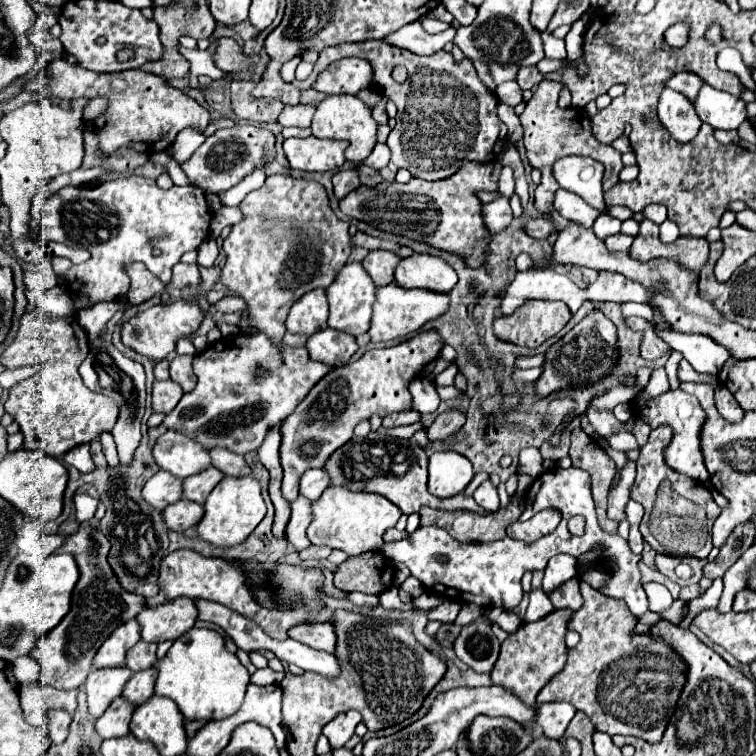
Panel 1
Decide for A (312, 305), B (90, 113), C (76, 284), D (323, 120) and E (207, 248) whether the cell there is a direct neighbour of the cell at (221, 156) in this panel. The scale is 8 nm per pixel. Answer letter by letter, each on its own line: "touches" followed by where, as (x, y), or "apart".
A: apart
B: apart
C: touches (200, 187)
D: apart
E: apart

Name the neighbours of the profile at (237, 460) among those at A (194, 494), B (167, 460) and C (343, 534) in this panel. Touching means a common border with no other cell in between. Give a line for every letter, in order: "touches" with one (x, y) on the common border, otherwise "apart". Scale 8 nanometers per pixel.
A: touches (218, 469)
B: touches (210, 457)
C: apart

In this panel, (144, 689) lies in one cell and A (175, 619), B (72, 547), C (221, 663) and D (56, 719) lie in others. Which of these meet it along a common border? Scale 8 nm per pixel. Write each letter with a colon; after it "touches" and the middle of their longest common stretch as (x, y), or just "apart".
A: apart
B: apart
C: touches (156, 678)
D: apart

